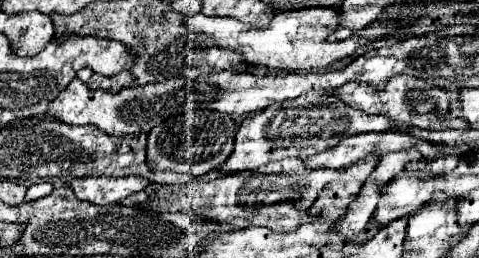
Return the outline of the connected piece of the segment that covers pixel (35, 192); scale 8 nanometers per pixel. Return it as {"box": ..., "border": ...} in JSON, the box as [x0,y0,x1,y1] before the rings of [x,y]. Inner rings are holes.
{"box":[24,182,52,202],"border":[[[48,182],[34,184],[34,186],[30,186],[30,188],[28,188],[24,202],[34,202],[36,198],[44,198],[44,196],[48,196],[50,192],[52,192],[52,184],[48,184]]]}

